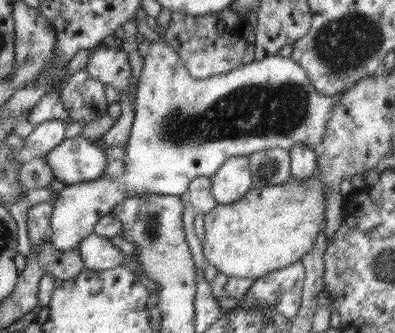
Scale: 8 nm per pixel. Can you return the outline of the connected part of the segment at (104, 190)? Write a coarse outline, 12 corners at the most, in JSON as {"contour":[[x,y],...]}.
{"contour":[[142,40],[124,173],[66,185],[77,248],[142,194],[185,197],[233,156],[314,149],[339,97],[291,57],[190,76]]}

